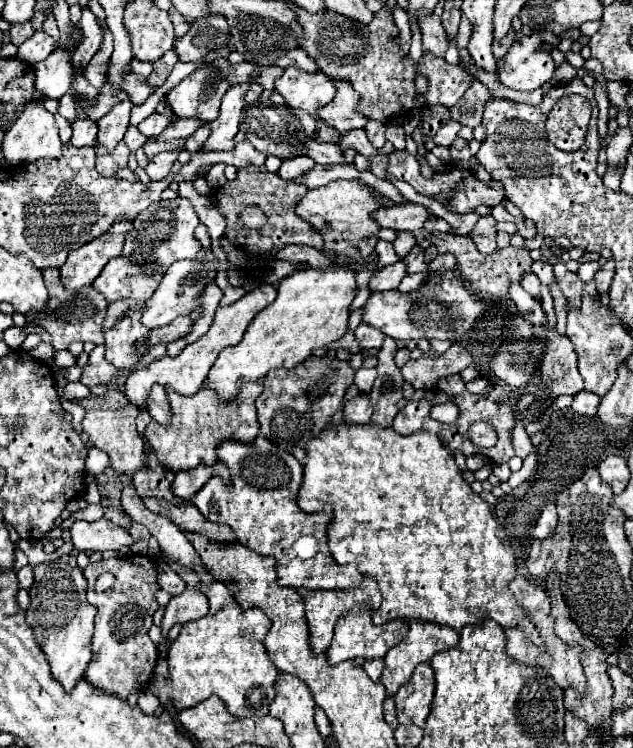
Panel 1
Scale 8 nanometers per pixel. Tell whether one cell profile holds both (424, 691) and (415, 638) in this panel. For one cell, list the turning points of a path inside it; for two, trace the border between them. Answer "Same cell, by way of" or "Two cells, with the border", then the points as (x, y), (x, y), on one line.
Two cells, with the border (393, 696), (412, 677), (414, 669), (421, 662), (430, 662)

